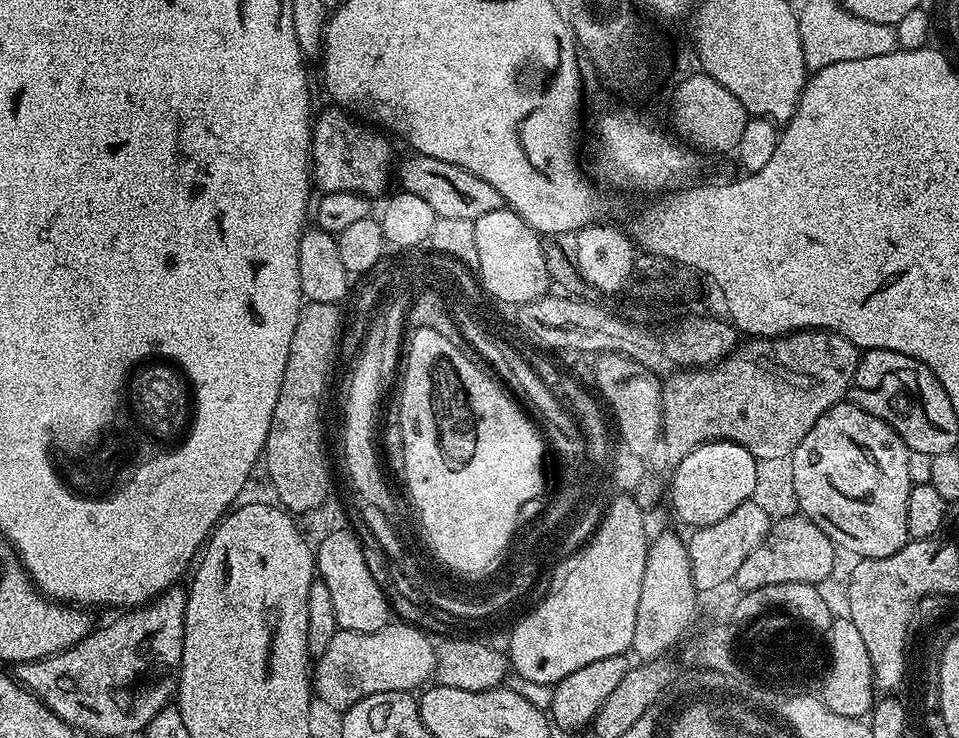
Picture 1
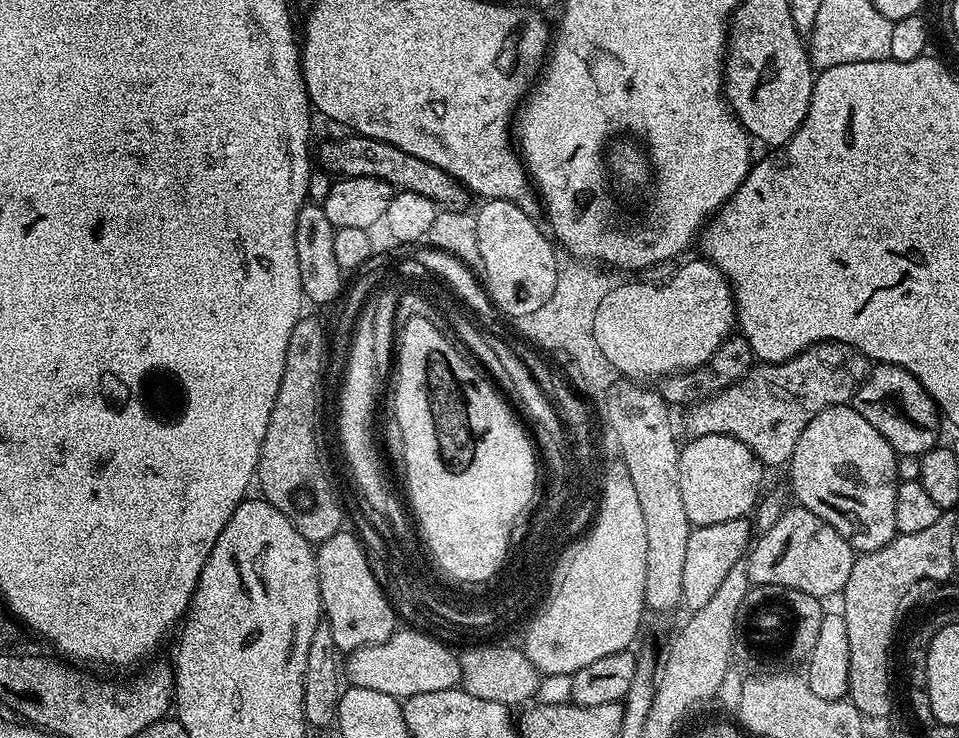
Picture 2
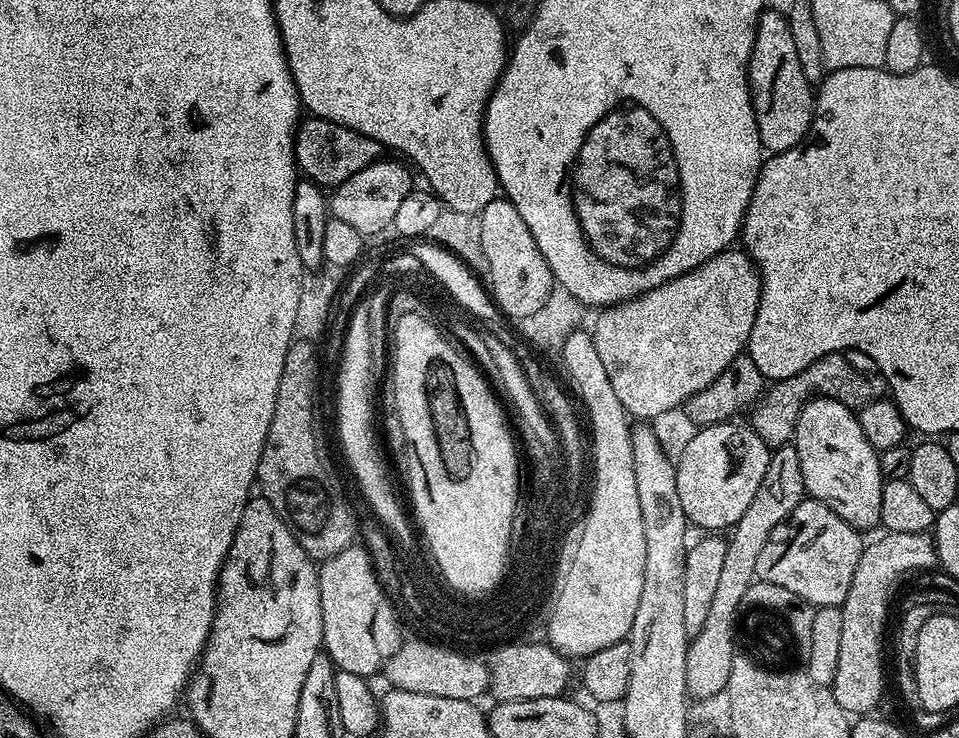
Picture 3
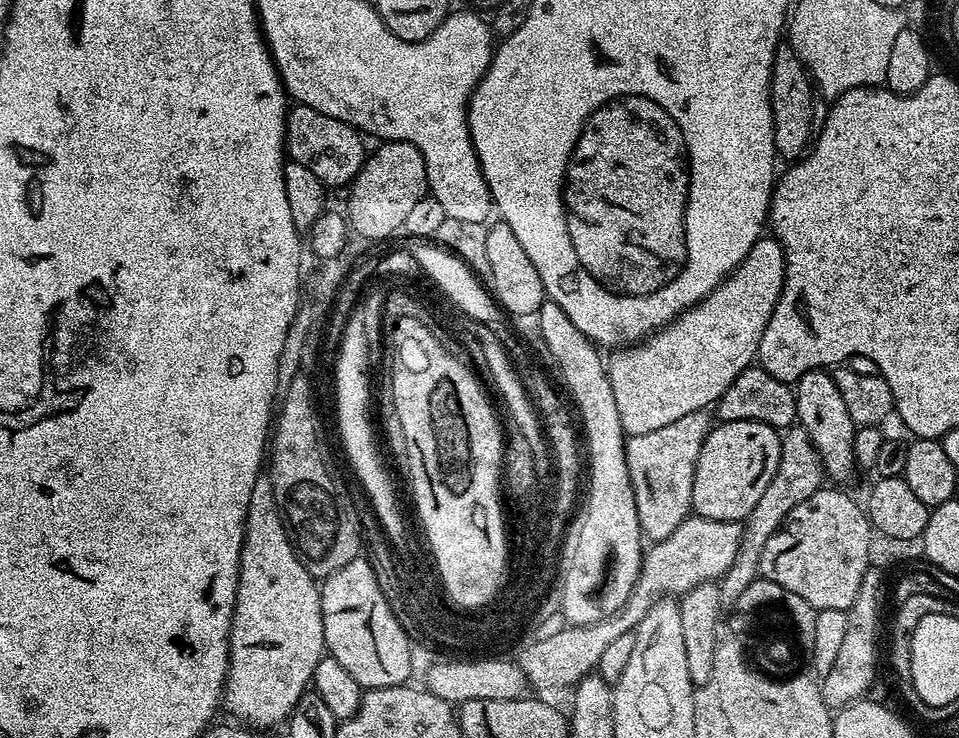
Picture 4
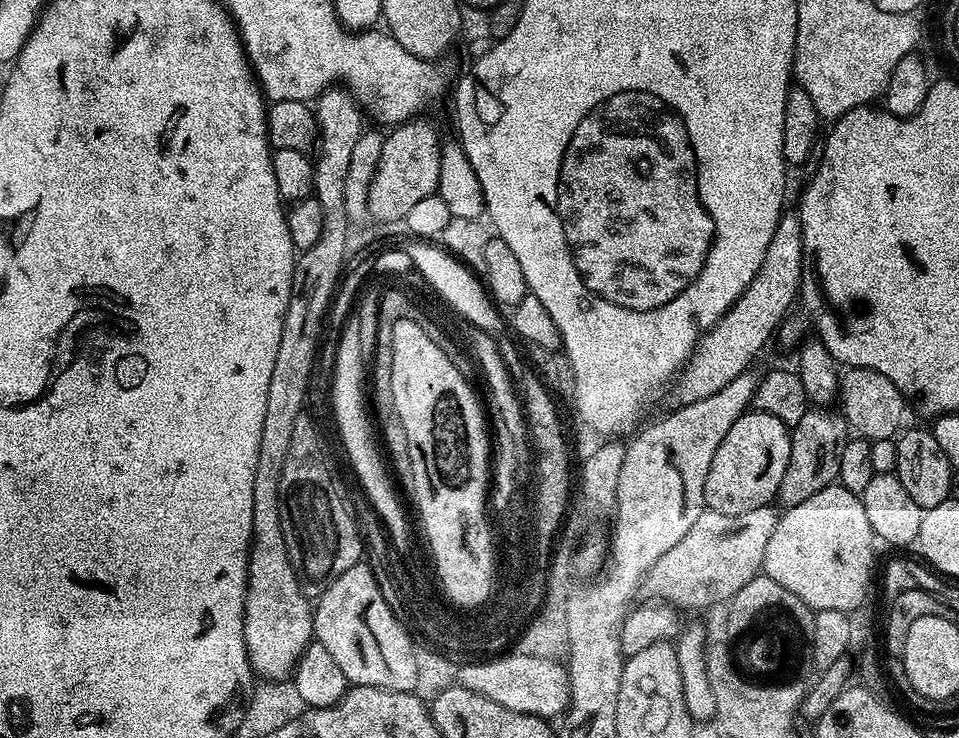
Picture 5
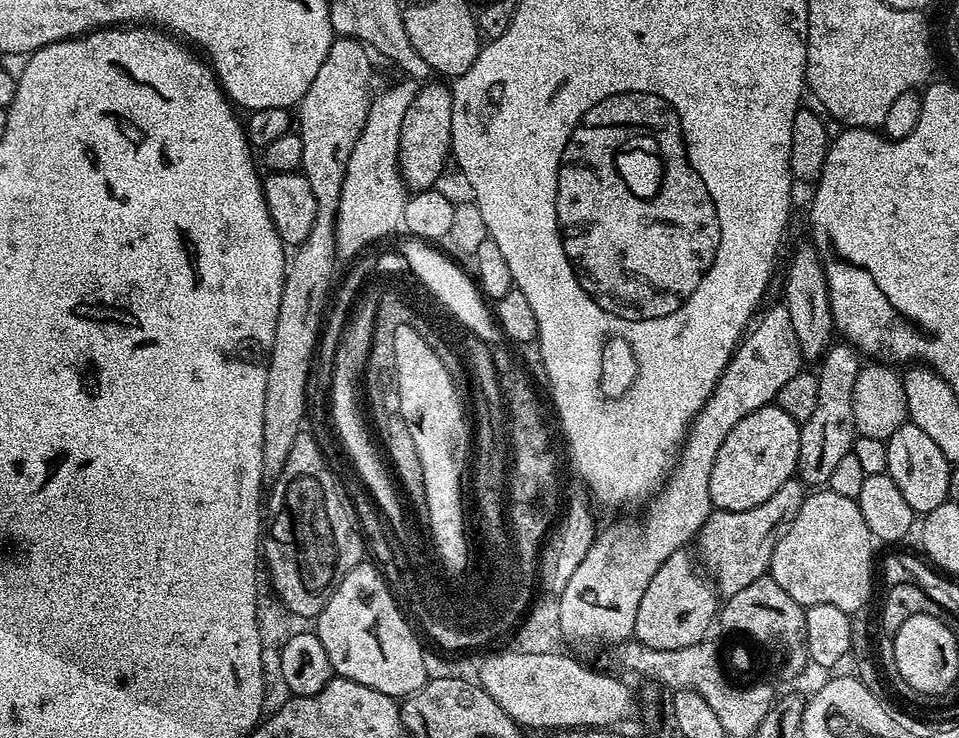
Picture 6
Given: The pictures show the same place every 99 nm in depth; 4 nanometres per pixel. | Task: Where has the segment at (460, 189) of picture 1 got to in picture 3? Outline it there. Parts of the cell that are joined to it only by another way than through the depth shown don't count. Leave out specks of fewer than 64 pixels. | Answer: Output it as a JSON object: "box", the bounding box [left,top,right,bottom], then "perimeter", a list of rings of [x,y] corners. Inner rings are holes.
{"box":[296,117,382,188],"perimeter":[[[320,117],[305,119],[297,129],[296,165],[307,179],[323,188],[333,188],[346,182],[346,178],[358,174],[358,170],[366,170],[366,166],[381,159],[381,156],[382,149],[378,142],[374,142],[374,138],[366,138],[366,134],[358,134],[358,130],[350,130]]]}

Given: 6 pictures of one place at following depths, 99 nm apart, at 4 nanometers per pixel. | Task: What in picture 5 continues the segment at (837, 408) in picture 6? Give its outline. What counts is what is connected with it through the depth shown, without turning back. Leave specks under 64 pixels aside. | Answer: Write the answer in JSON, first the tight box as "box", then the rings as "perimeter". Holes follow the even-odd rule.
{"box":[778,406,850,508],"perimeter":[[[824,406],[809,407],[802,422],[791,425],[790,462],[786,462],[786,474],[782,474],[778,493],[784,508],[798,506],[798,502],[806,502],[806,498],[818,494],[818,490],[837,483],[842,445],[849,439],[850,429],[839,411],[828,411],[832,410]]]}

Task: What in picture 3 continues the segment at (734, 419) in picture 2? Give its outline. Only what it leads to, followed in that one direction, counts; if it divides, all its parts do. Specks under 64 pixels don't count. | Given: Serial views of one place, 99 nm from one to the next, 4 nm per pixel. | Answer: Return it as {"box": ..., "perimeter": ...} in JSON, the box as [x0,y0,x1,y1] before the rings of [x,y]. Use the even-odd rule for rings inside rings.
{"box":[750,352,886,450],"perimeter":[[[831,352],[818,358],[806,370],[794,374],[794,378],[777,380],[765,391],[759,404],[751,409],[750,426],[761,438],[768,443],[768,447],[775,450],[793,439],[796,431],[796,419],[804,409],[804,403],[813,396],[832,396],[848,408],[859,410],[871,404],[873,400],[883,397],[886,392],[886,381],[883,376],[873,375],[873,380],[864,372],[859,372],[848,361],[847,355]]]}

